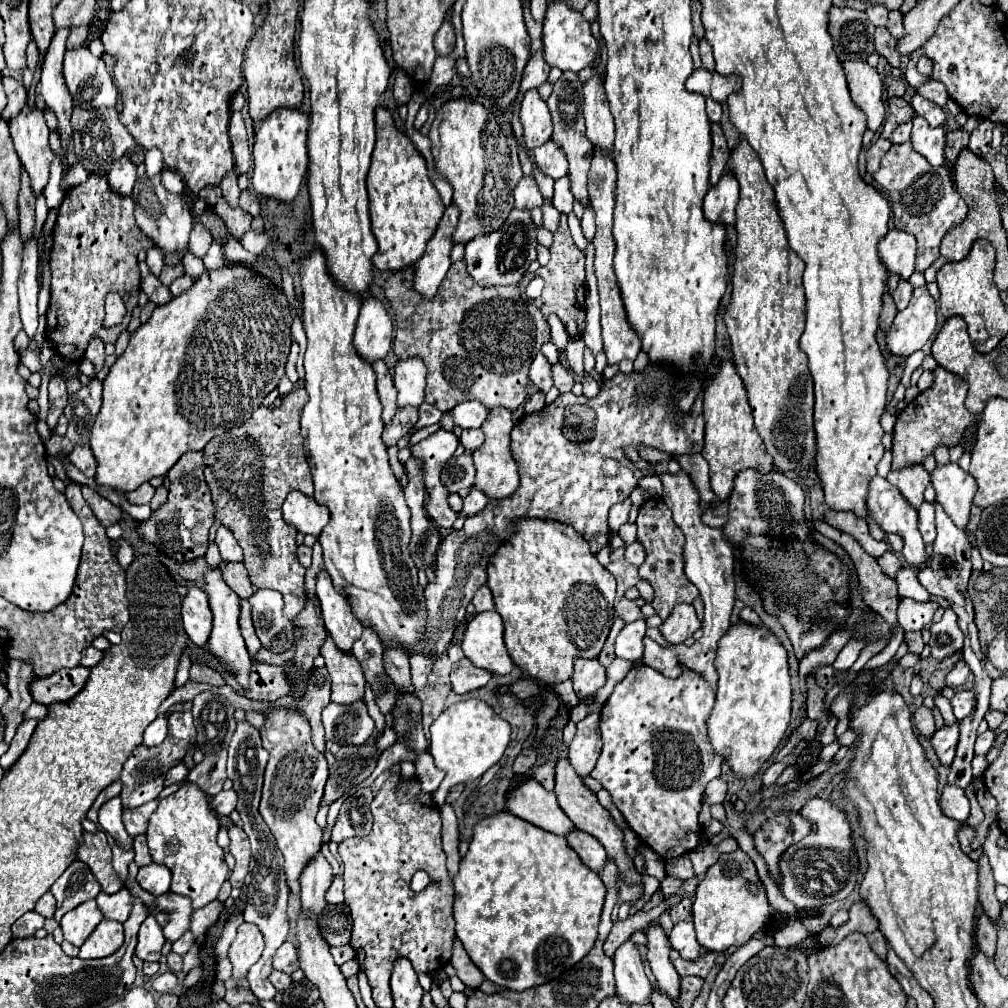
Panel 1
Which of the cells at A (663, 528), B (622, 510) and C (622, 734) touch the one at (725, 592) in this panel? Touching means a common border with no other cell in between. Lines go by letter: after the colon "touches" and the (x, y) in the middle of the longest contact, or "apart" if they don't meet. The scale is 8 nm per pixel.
A: touches (683, 545)
B: apart
C: touches (700, 674)

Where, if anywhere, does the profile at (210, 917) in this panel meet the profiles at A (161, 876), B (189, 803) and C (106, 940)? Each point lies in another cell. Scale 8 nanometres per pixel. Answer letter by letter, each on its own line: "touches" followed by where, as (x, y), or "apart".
A: apart
B: touches (206, 903)
C: apart

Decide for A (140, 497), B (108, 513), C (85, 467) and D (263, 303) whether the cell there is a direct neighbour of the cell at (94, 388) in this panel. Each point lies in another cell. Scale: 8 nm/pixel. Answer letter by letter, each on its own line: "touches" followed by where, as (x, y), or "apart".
A: apart
B: apart
C: touches (75, 445)
D: touches (97, 412)

